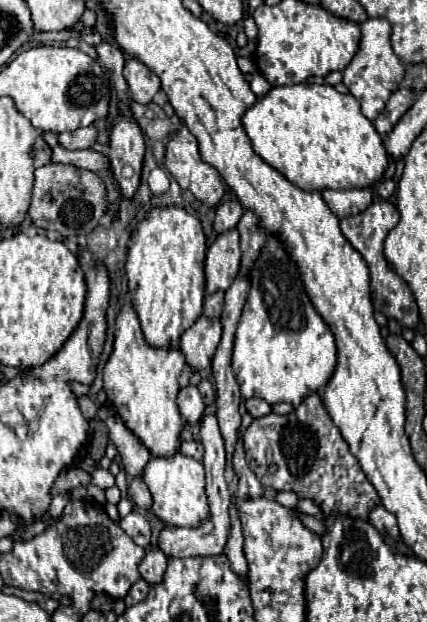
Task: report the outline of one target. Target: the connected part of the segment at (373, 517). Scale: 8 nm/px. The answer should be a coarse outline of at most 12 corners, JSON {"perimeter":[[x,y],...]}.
{"perimeter":[[374,506],[370,522],[384,534],[400,538],[396,516],[384,506]]}

